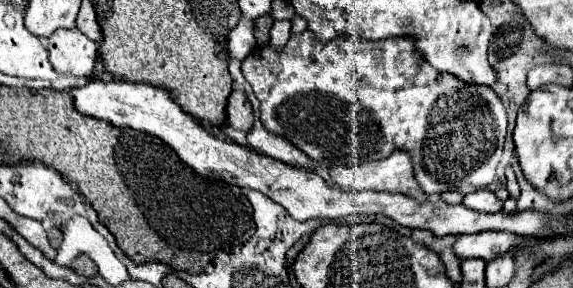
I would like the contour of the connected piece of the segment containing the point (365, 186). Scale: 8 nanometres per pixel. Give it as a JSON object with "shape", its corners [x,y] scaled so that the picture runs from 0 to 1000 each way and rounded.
{"shape":[[[688,521],[677,549],[667,563],[646,563],[632,576],[583,576],[576,583],[576,611],[583,639],[590,639],[600,660],[667,660],[667,667],[702,667],[719,681],[726,701],[740,701],[743,674],[736,667],[733,639],[723,625],[723,576],[719,549],[709,521]]]}

